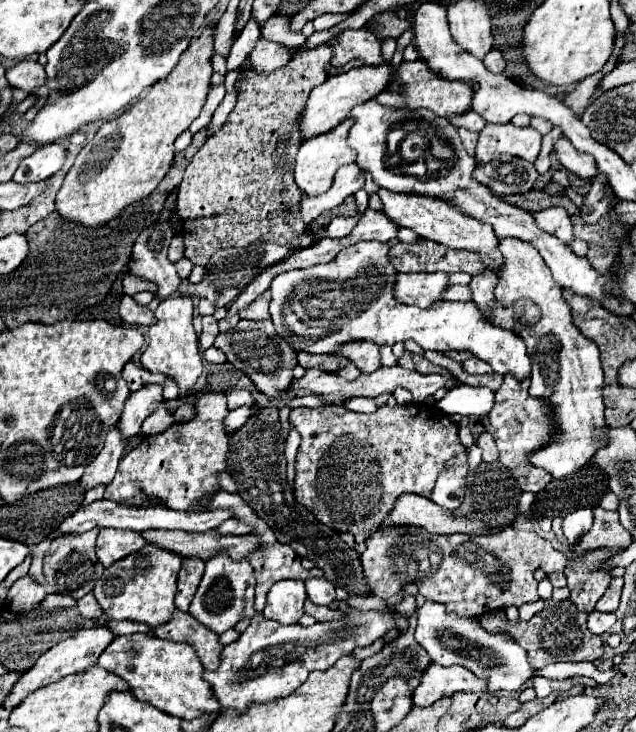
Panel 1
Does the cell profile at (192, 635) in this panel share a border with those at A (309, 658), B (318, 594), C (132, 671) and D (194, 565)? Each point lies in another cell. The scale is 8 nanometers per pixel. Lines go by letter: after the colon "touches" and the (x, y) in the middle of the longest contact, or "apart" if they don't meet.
A: touches (219, 662)
B: apart
C: touches (185, 643)
D: touches (181, 610)

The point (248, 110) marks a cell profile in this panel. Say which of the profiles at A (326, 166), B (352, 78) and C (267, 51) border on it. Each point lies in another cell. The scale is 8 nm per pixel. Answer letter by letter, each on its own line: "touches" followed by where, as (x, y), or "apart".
A: touches (293, 170)
B: touches (304, 107)
C: touches (267, 72)

